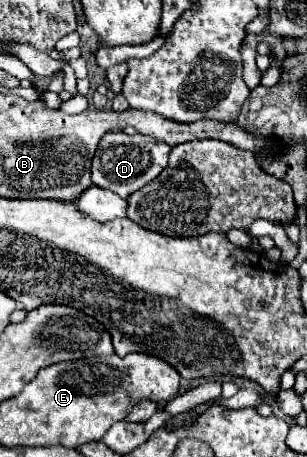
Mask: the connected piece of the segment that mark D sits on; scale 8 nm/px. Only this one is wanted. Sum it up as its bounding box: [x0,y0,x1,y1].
[91,131,171,199]

